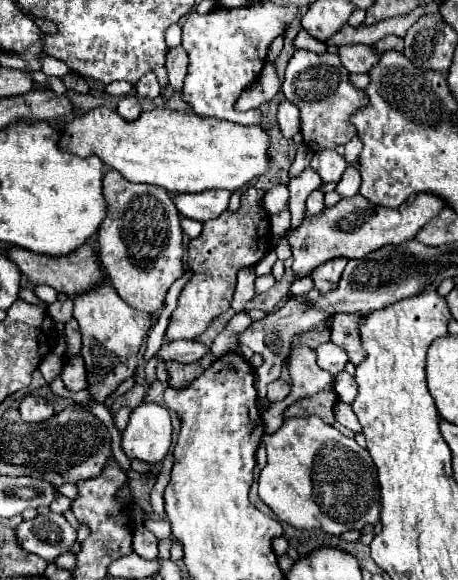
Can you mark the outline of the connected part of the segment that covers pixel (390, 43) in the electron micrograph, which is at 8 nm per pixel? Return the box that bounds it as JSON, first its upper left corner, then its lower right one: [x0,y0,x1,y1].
[376,35,404,51]

